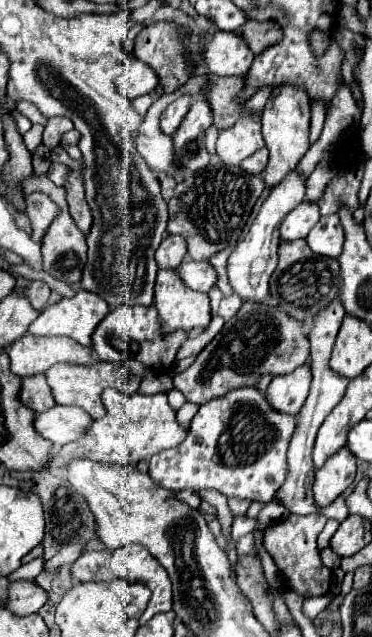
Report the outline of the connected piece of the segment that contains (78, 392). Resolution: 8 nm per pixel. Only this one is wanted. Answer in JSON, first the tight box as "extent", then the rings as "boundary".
{"extent":[46,362,142,418],"boundary":[[[98,362],[92,366],[74,366],[74,364],[56,364],[46,372],[46,380],[50,386],[50,392],[54,396],[56,404],[62,406],[80,406],[86,410],[92,418],[102,418],[106,414],[106,408],[100,400],[100,392],[104,388],[114,388],[124,394],[132,394],[140,388],[142,376],[132,374],[124,364],[114,364],[114,362]]]}

